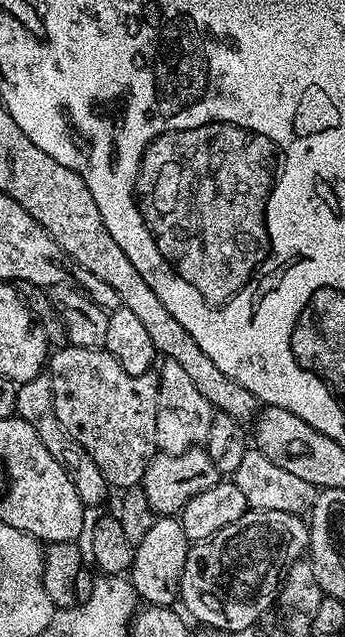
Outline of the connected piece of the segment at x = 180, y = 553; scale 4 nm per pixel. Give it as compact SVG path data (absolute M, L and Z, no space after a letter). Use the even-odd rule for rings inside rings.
M160 515L155 518L153 526L140 542L134 545L134 559L130 570L130 580L137 598L149 605L177 604L180 595L180 580L186 564L190 542L186 531L182 531L182 523L172 515Z

